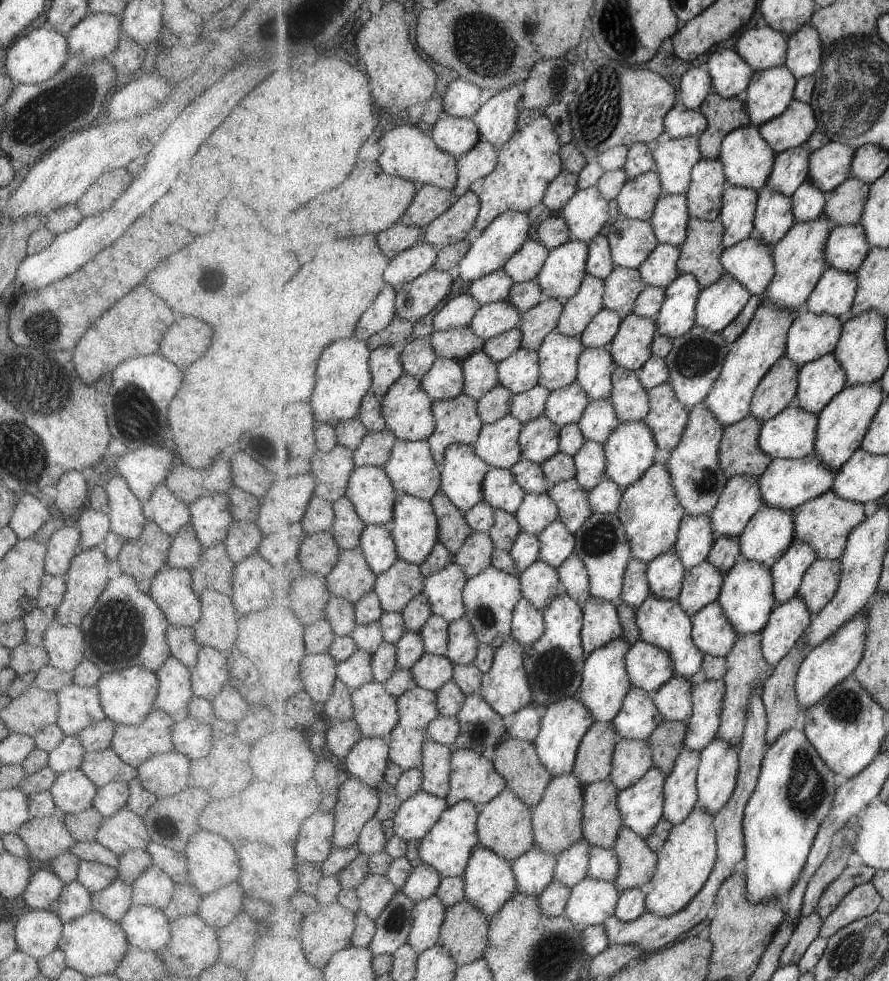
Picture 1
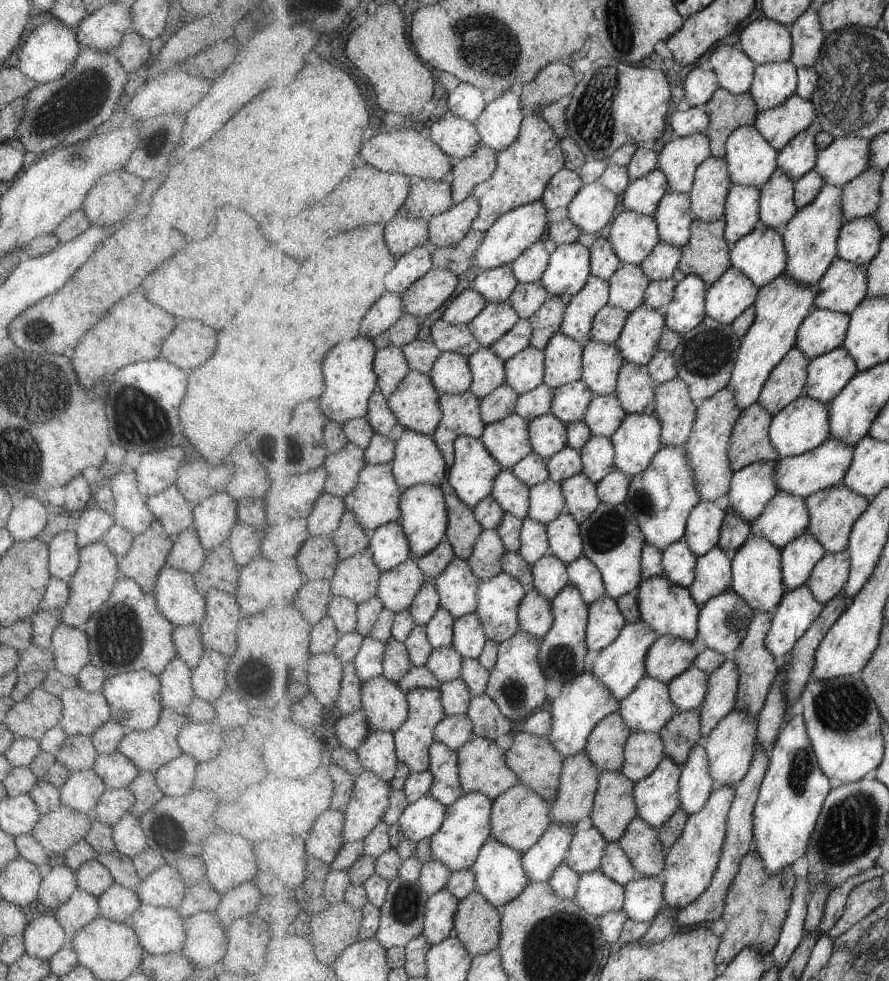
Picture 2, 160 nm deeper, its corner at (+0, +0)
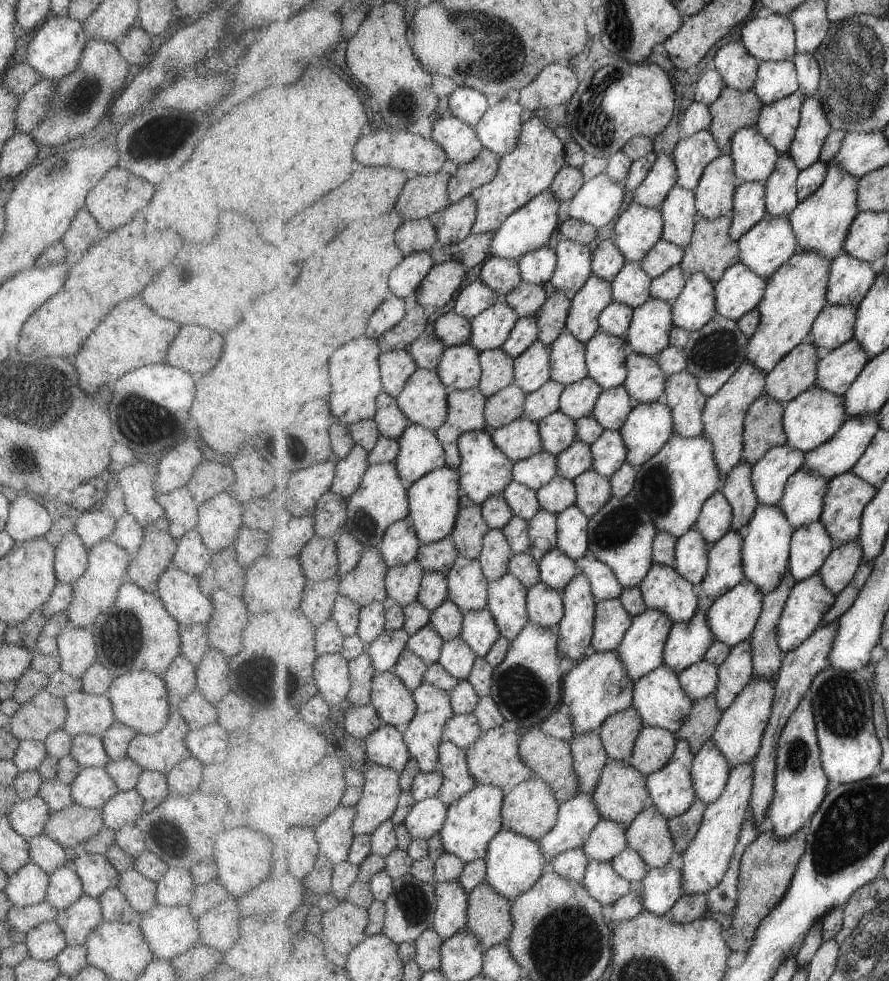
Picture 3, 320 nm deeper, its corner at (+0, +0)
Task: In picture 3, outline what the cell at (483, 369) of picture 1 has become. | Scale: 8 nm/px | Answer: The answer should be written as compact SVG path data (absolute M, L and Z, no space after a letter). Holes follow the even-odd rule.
M502 348L483 351L480 354L483 375L480 390L484 396L491 397L515 383L514 358Z

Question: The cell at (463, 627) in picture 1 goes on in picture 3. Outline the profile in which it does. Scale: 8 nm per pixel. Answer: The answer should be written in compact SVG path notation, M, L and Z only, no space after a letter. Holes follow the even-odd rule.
M488 609L465 611L461 638L475 650L478 657L485 657L500 640L500 628Z

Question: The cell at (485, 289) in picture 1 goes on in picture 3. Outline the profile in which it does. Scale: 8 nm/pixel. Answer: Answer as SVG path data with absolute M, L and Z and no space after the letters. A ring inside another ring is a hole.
M492 256L482 266L480 279L491 290L495 290L500 295L509 295L523 282L519 259L495 258L495 256Z

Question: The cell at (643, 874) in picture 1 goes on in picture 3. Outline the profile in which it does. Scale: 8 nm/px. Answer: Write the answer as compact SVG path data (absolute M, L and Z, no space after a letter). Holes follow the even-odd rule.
M649 806L627 828L627 844L641 856L649 868L665 868L676 852L676 844L671 836L667 818Z

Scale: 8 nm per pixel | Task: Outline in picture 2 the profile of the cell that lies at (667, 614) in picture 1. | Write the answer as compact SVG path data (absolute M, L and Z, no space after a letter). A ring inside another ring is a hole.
M659 576L644 580L638 590L621 596L616 602L628 623L637 624L637 622L645 620L645 624L649 624L649 628L653 628L659 637L673 636L677 640L687 640L691 644L699 644L700 610L696 600L693 600L689 588L671 584L665 576Z

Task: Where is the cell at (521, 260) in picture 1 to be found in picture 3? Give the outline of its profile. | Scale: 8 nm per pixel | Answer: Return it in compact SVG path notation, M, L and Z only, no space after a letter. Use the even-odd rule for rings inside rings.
M545 246L519 259L521 278L529 284L543 286L552 280L557 264L556 250Z

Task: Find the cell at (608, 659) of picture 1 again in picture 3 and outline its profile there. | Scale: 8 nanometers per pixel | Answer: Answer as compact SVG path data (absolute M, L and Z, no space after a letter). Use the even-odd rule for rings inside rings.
M648 610L634 618L621 646L615 650L633 682L662 666L665 644L673 626L673 620L659 610Z

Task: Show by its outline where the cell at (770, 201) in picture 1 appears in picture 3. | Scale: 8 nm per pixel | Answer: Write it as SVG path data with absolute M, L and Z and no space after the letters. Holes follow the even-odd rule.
M789 153L780 156L776 172L766 183L765 202L771 216L790 216L800 204L798 180L800 168Z

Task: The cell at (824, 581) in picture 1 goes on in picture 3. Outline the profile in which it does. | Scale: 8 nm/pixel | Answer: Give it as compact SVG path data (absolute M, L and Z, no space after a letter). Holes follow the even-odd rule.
M853 540L849 544L838 544L829 554L828 560L821 566L818 573L835 596L839 595L855 578L863 563L863 548L861 542Z

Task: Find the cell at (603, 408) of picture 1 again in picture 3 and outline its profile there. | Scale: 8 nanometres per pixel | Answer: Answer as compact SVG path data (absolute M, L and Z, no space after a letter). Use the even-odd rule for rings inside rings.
M624 385L604 390L592 414L601 422L605 430L620 430L628 420L629 414L636 408L638 403L633 400Z

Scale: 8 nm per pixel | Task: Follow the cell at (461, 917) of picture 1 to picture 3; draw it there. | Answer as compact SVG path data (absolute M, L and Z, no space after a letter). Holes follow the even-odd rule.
M486 881L479 884L469 893L468 931L473 932L485 946L493 948L497 944L508 942L513 933L512 903L505 896L501 896L491 884Z

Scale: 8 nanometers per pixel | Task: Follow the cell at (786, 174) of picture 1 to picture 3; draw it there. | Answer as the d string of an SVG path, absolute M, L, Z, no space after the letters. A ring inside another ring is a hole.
M806 96L796 139L793 140L789 150L789 156L795 160L800 171L821 160L825 140L833 130L823 108L823 102L818 96Z

